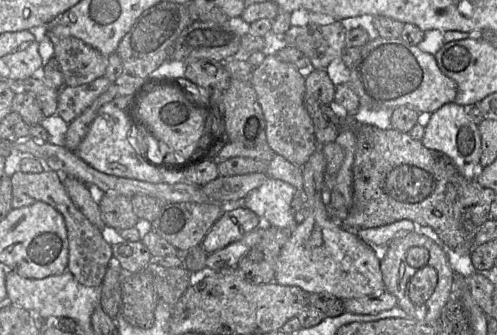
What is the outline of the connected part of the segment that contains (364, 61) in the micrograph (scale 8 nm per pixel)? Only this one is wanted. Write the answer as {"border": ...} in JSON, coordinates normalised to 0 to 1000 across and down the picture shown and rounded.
{"border":[[[751,110],[724,146],[724,170],[702,203],[704,236],[698,245],[722,287],[724,310],[775,325],[819,316],[843,337],[871,337],[891,313],[913,304],[920,251],[883,206],[873,164],[807,113]]]}

